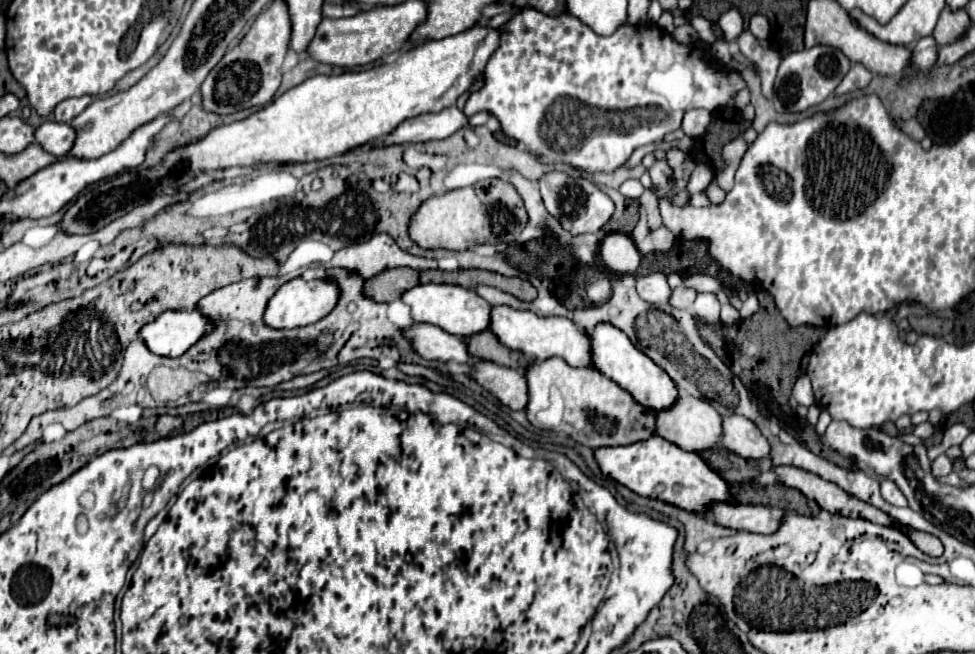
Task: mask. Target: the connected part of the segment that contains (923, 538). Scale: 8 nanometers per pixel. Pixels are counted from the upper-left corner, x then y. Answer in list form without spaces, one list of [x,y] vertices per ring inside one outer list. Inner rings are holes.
[[[902,528],[904,532],[906,532],[906,536],[924,552],[924,554],[928,554],[928,556],[942,556],[944,554],[944,546],[942,546],[942,542],[936,538],[936,536],[932,536],[932,534],[928,534],[928,532],[920,532],[920,530],[912,530],[912,528]]]

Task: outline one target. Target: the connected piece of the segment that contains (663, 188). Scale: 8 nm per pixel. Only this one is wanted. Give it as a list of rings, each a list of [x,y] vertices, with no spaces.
[[[656,160],[654,166],[648,172],[650,172],[652,182],[658,188],[658,192],[664,194],[664,196],[668,196],[668,186],[672,182],[672,168],[664,160]]]

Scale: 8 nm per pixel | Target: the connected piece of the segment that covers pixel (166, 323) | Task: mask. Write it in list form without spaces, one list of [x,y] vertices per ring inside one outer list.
[[[198,308],[166,310],[152,324],[146,324],[140,336],[154,354],[178,358],[214,328],[216,324],[212,318],[204,316]]]

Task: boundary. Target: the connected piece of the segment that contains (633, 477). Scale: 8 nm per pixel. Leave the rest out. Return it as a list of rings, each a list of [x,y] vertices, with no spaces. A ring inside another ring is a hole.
[[[652,436],[648,440],[634,442],[628,446],[598,448],[594,456],[604,474],[612,476],[616,482],[640,496],[664,500],[696,514],[708,514],[708,510],[716,502],[736,504],[730,494],[730,486],[720,478],[720,474],[706,466],[700,454],[686,452],[660,436]]]

